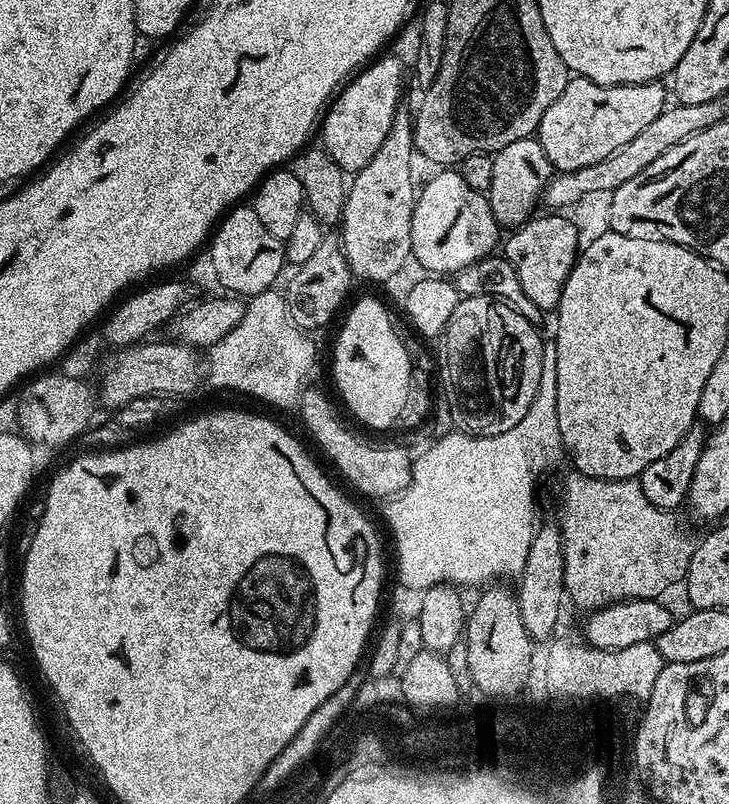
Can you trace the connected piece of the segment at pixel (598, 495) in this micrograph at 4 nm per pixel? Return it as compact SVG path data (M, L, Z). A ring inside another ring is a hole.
M569 471L564 480L564 501L560 504L558 527L564 539L564 590L569 601L580 608L595 610L620 600L647 600L687 577L696 538L683 526L677 513L655 508L646 502L639 479L599 480Z

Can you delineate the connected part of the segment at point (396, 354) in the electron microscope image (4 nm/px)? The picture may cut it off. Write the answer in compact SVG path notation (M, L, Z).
M364 296L344 316L344 325L332 348L332 376L344 404L368 428L396 424L410 389L413 357L391 326L393 313L380 300Z

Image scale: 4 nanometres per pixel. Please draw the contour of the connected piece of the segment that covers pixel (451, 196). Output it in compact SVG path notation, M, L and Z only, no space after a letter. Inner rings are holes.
M460 171L437 172L440 173L430 177L424 188L422 184L416 197L410 230L411 259L417 260L424 267L425 273L455 274L466 266L493 255L497 251L502 228L496 223L487 195L466 186L466 178L462 178Z

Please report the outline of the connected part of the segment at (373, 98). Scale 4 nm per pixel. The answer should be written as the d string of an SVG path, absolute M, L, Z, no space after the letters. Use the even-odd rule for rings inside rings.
M392 56L379 60L369 63L359 75L349 79L339 89L338 95L322 116L322 125L324 124L322 147L346 174L360 172L362 166L366 166L366 162L370 162L370 158L378 154L382 142L386 142L386 134L390 134L394 114L402 104L400 91L404 88L403 66Z

